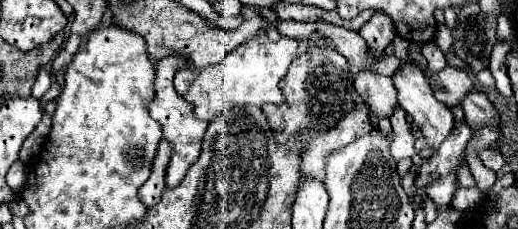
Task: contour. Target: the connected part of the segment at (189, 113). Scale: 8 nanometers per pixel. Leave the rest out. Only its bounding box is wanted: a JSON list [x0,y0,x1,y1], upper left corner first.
[149,57,207,187]

